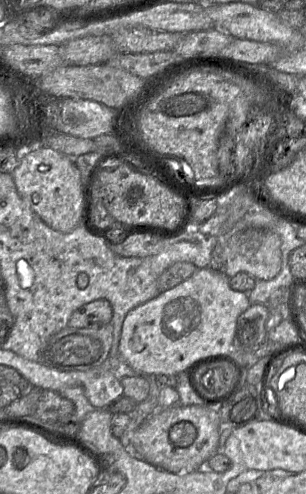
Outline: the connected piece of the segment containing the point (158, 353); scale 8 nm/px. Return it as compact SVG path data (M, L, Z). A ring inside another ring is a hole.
M198 269L191 277L157 297L130 310L122 325L119 357L135 373L148 377L178 375L194 361L230 354L238 317L251 305L245 292L230 287L230 278L222 271Z

